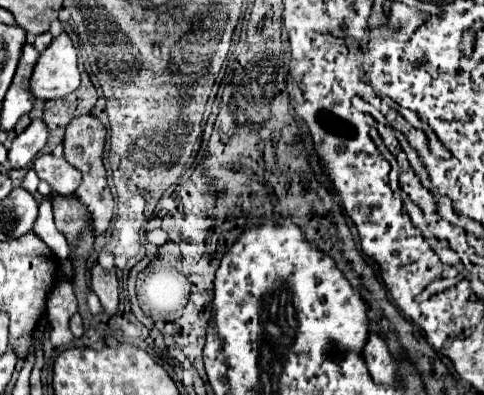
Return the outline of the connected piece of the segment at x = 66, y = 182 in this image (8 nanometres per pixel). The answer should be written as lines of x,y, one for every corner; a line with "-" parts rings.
54,152
42,154
34,160
34,168
40,176
40,180
46,180
54,192
58,194
72,194
76,192
78,184
82,182
82,174
78,168
74,168
64,154
56,156

